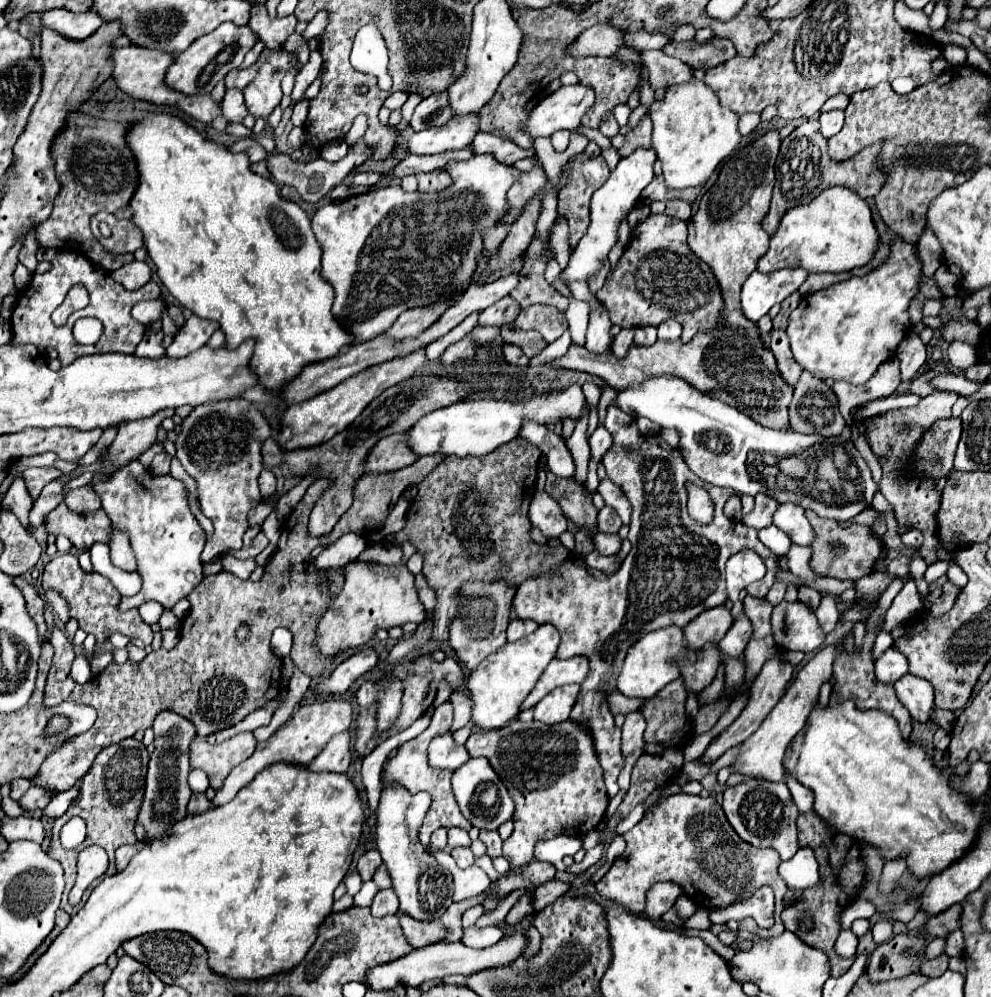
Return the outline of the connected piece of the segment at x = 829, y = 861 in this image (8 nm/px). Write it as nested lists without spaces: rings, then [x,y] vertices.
[[[814,812],[798,814],[796,818],[796,828],[798,828],[798,846],[812,848],[818,860],[818,872],[820,872],[820,882],[812,888],[802,890],[794,900],[790,900],[782,912],[782,922],[786,930],[796,934],[802,942],[806,942],[812,948],[818,948],[828,954],[830,966],[832,966],[832,976],[838,978],[842,976],[854,962],[854,958],[842,958],[834,952],[834,942],[840,932],[840,914],[842,910],[854,902],[860,894],[862,882],[864,882],[864,862],[862,862],[862,846],[854,838],[846,838],[844,834],[838,834],[830,830]]]

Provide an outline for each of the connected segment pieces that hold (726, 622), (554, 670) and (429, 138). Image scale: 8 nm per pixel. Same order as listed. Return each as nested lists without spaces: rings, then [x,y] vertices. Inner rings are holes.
[[[716,606],[692,618],[692,622],[688,622],[684,628],[684,638],[692,650],[700,650],[706,642],[720,642],[730,626],[730,610],[726,610],[724,606]]]
[[[568,658],[568,660],[552,660],[532,692],[526,696],[526,700],[520,706],[520,712],[526,708],[536,706],[538,700],[542,700],[548,692],[554,688],[566,686],[566,684],[580,684],[582,678],[586,678],[586,658]]]
[[[470,114],[470,118],[456,118],[450,120],[446,126],[422,130],[410,136],[406,142],[406,150],[410,154],[440,154],[446,150],[460,150],[466,148],[474,136],[478,134],[478,118]]]

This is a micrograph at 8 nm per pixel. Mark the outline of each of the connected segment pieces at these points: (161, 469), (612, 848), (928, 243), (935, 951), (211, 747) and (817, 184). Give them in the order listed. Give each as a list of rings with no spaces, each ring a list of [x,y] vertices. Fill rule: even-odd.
[[[163,451],[153,459],[149,470],[154,476],[165,475],[170,472],[171,457]]]
[[[616,836],[616,838],[612,840],[612,844],[608,846],[608,850],[606,850],[606,860],[608,860],[608,862],[614,862],[614,860],[624,852],[624,848],[626,848],[624,838],[622,838],[622,836]]]
[[[926,228],[920,242],[918,242],[918,258],[922,262],[922,274],[928,278],[934,278],[936,268],[940,266],[940,256],[942,248],[940,242],[934,238],[934,234]]]
[[[934,938],[925,950],[925,955],[929,960],[932,960],[941,954],[944,953],[945,948],[945,940],[944,938]]]
[[[252,732],[236,734],[222,744],[208,744],[206,740],[194,740],[190,746],[190,766],[200,768],[208,774],[210,786],[218,790],[230,770],[252,756],[256,738]]]
[[[816,118],[806,120],[800,124],[788,138],[782,140],[782,148],[776,160],[776,186],[772,194],[772,206],[768,216],[764,218],[762,226],[772,236],[782,220],[782,216],[794,208],[812,202],[820,192],[832,188],[832,186],[846,186],[850,190],[856,190],[862,198],[874,198],[880,188],[886,184],[886,174],[882,172],[882,166],[878,164],[882,156],[882,142],[876,142],[872,146],[866,146],[860,150],[852,160],[836,162],[828,158],[826,154],[826,138],[820,134],[820,124]]]

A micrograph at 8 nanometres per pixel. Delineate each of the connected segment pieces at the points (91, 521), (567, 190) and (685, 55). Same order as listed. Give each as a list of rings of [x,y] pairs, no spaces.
[[[64,502],[48,514],[46,528],[56,536],[64,534],[80,550],[90,548],[96,542],[108,542],[110,538],[110,518],[106,516],[106,512],[98,510],[88,514],[76,514],[68,510]]]
[[[578,154],[572,158],[570,180],[558,194],[558,216],[566,218],[570,228],[570,250],[576,248],[590,224],[590,198],[608,179],[604,158],[588,158]]]
[[[712,38],[708,42],[696,42],[696,40],[686,40],[686,42],[670,42],[664,52],[668,56],[674,56],[678,60],[682,60],[684,64],[692,66],[692,68],[714,68],[734,58],[736,56],[736,48],[732,44],[730,38]]]

